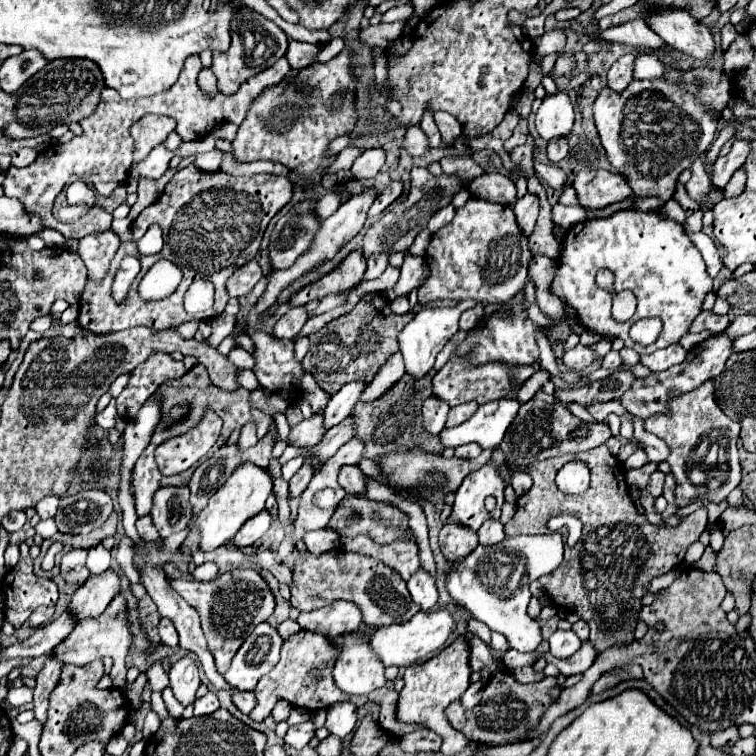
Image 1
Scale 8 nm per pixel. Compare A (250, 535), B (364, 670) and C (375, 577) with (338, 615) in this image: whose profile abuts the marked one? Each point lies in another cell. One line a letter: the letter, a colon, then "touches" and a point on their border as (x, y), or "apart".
A: apart
B: touches (351, 632)
C: touches (343, 600)

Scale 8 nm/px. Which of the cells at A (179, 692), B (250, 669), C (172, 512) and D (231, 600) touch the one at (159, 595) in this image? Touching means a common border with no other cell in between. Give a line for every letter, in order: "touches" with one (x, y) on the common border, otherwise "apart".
A: touches (201, 670)
B: touches (227, 682)
C: touches (174, 533)
D: touches (199, 624)

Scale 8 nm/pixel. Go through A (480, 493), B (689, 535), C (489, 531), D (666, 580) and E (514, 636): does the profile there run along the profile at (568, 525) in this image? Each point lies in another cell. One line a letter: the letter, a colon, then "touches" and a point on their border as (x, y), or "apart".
A: apart
B: touches (568, 515)
C: apart
D: apart
E: touches (560, 535)

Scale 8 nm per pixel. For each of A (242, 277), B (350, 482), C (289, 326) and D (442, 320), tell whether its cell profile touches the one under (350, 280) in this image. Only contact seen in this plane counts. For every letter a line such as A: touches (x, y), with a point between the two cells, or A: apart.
A: apart
B: apart
C: touches (296, 305)
D: apart

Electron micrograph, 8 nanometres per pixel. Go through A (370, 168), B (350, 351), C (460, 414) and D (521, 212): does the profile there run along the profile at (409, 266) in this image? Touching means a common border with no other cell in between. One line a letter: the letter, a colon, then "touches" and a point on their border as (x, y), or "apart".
A: apart
B: touches (385, 297)
C: apart
D: apart

